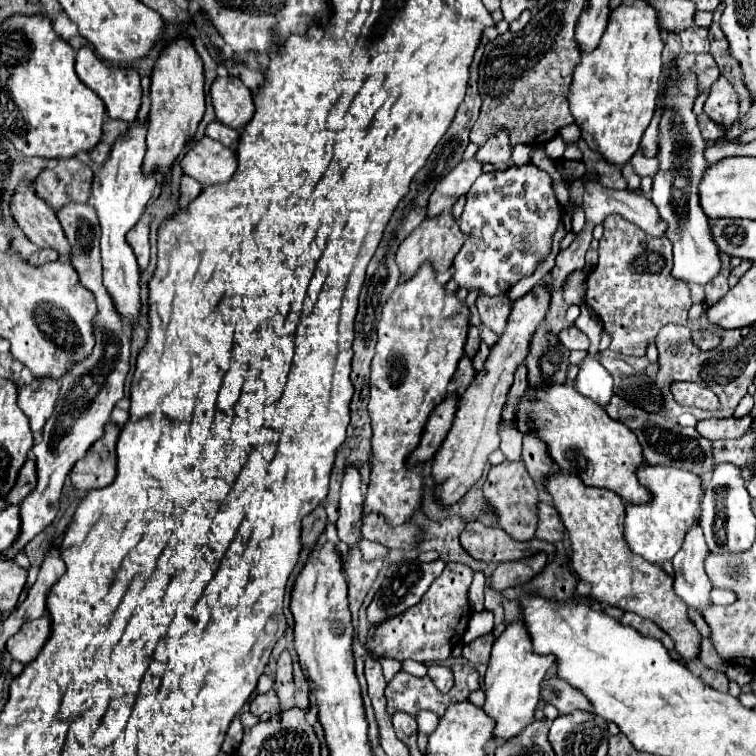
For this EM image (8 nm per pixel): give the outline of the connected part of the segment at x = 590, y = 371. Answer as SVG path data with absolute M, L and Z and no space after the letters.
M594 354L586 356L584 362L580 364L580 372L576 378L576 390L582 396L592 398L596 404L606 406L608 400L612 398L612 376L610 372L598 362Z

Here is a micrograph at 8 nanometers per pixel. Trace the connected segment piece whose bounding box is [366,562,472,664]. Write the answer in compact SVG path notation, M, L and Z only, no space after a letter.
M448 562L444 572L436 578L436 582L428 588L422 600L408 608L406 612L386 618L380 624L374 624L366 638L366 648L378 656L394 658L398 662L418 660L418 662L436 662L446 660L452 650L462 642L462 636L468 628L472 608L468 600L468 590L472 582L472 568L458 562Z

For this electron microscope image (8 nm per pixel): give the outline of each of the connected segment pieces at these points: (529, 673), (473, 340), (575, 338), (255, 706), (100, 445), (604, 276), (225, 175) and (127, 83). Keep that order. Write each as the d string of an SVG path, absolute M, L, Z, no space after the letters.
M524 620L508 624L504 632L496 638L492 646L488 672L484 678L484 688L486 688L484 712L496 720L494 736L502 736L508 740L534 720L532 714L540 700L540 686L548 670L554 666L554 660L556 660L554 654L540 656L532 650L532 640Z
M470 326L470 330L468 330L468 340L466 340L466 346L464 346L464 350L466 350L466 356L474 356L476 354L476 348L480 346L480 336L478 336L478 328L476 326Z
M576 326L572 328L566 328L558 334L560 342L568 348L568 350L588 350L590 342L588 342L588 336L584 332L580 332Z
M270 690L266 694L258 694L252 704L250 704L250 712L254 716L260 716L260 714L266 714L266 712L274 712L280 708L280 702L278 702L278 696L276 696L276 690Z
M108 422L106 434L92 444L88 454L78 460L70 472L72 484L78 490L106 488L116 478L116 442L120 436L120 426Z
M618 214L608 216L604 222L604 236L600 238L600 260L594 272L588 274L588 292L586 292L586 304L602 318L604 332L612 338L610 350L620 352L626 356L644 356L648 342L658 336L658 332L666 324L686 324L688 308L690 308L690 290L688 284L680 284L678 280L672 280L672 244L668 238L654 238L644 234L638 226L624 220Z
M204 136L190 146L180 164L186 176L192 176L202 186L212 186L224 184L234 176L238 170L238 156L236 150Z
M80 48L76 54L76 74L78 78L92 90L96 92L110 118L118 118L124 122L134 122L140 110L140 100L142 100L142 90L140 90L140 76L134 68L116 68L116 76L112 72L112 68L108 68L106 64L102 64L100 58L96 58L92 48Z

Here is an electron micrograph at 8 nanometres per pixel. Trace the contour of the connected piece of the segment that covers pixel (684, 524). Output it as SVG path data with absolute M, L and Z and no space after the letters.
M648 464L638 470L638 478L652 492L652 502L626 506L624 536L632 552L640 554L652 564L662 566L676 556L676 552L684 544L684 536L700 520L700 510L702 510L700 504L704 496L704 486L702 486L700 476L688 470L648 466Z

